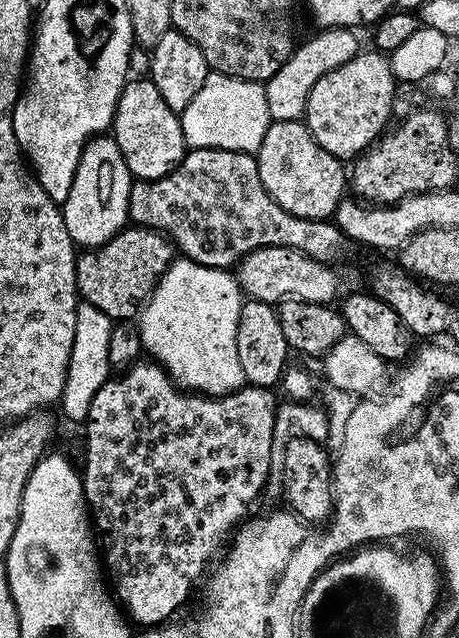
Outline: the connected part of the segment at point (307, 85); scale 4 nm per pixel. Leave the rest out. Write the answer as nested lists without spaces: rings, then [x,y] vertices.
[[[322,28],[317,32],[321,33],[315,34],[310,41],[302,40],[287,59],[287,63],[283,63],[283,67],[279,67],[279,71],[275,71],[275,75],[271,75],[271,79],[264,82],[267,108],[272,120],[302,120],[307,107],[307,95],[311,95],[311,87],[315,87],[315,83],[319,83],[319,79],[323,79],[327,71],[335,71],[335,67],[343,67],[343,63],[350,61],[359,51],[357,37],[353,34],[356,32],[352,28]]]

